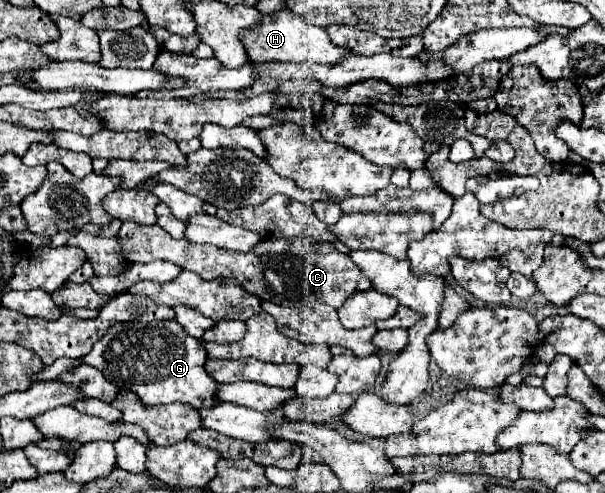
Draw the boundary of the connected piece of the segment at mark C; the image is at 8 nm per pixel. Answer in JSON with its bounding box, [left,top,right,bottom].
[119,222,371,308]

